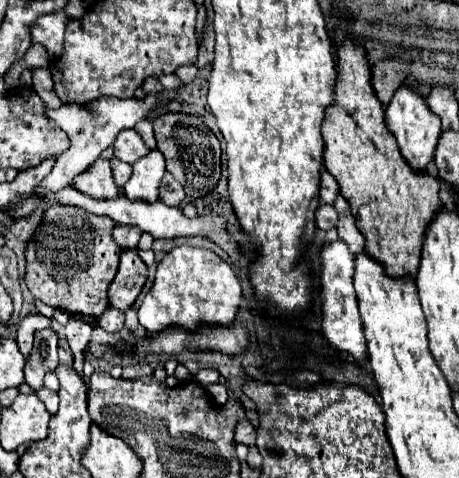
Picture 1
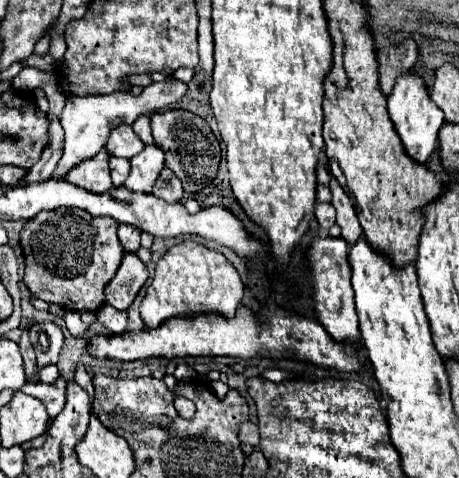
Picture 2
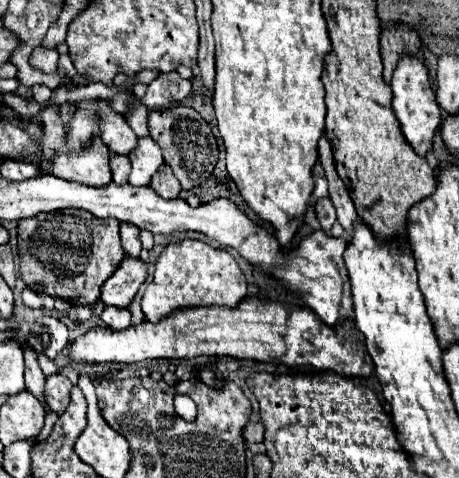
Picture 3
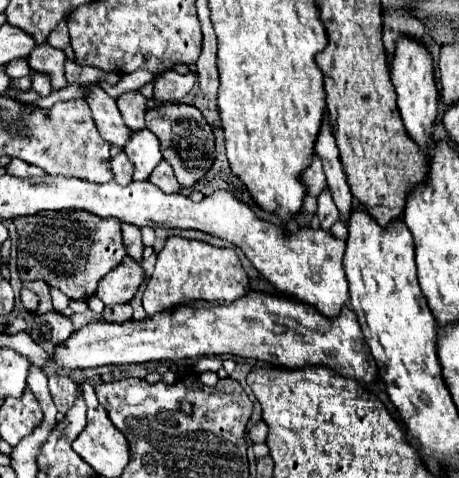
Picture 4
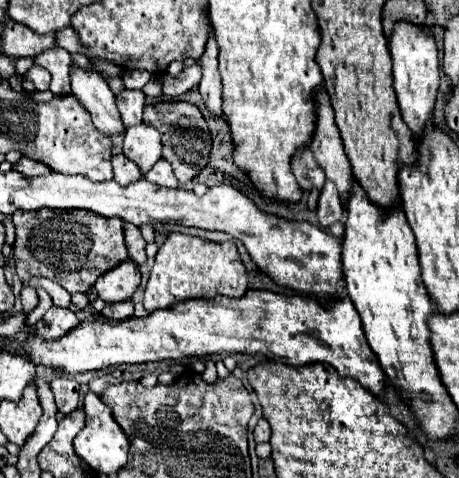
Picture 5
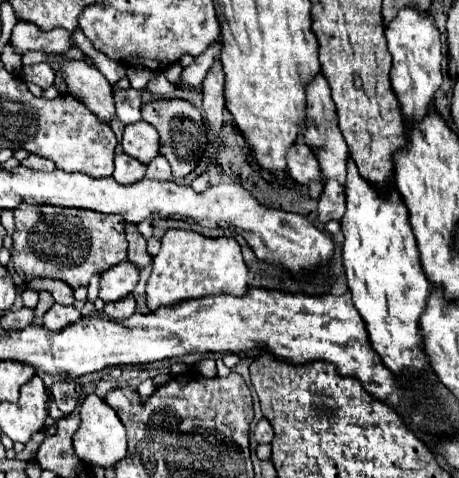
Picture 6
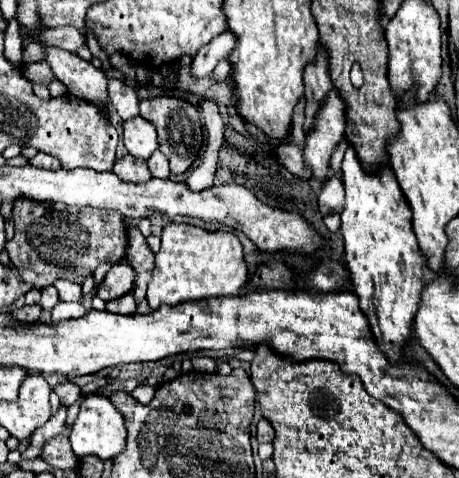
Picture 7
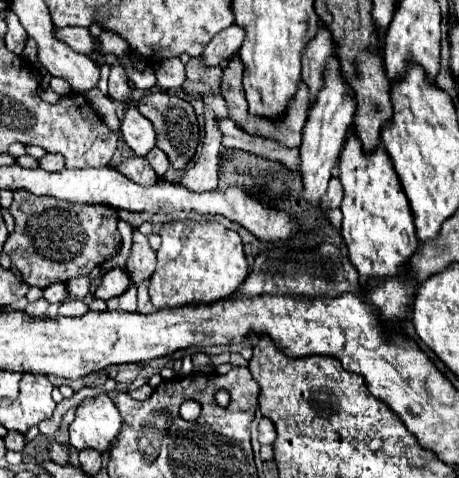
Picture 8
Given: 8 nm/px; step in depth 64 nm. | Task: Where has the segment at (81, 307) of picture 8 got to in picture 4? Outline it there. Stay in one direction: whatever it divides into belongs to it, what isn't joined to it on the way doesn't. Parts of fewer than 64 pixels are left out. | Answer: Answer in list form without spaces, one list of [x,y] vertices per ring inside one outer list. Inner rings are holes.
[[[52,310],[34,318],[30,336],[36,344],[40,344],[50,354],[56,346],[60,346],[70,338],[72,330],[74,330],[72,322],[66,316]]]

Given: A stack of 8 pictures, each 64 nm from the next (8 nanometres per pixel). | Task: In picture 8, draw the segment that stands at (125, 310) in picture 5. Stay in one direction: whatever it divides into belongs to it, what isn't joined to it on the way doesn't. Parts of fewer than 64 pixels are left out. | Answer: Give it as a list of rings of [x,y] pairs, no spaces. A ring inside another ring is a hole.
[[[132,284],[124,294],[108,300],[108,310],[122,310],[122,312],[136,312],[136,286]]]

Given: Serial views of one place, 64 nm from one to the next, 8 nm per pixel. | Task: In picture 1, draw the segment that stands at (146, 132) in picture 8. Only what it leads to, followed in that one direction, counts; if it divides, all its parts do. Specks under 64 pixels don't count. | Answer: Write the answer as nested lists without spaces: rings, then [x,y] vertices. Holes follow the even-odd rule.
[[[152,150],[144,160],[138,160],[134,164],[134,174],[124,186],[124,196],[132,202],[156,202],[158,200],[158,188],[160,180],[164,176],[164,156],[160,156],[158,150]]]

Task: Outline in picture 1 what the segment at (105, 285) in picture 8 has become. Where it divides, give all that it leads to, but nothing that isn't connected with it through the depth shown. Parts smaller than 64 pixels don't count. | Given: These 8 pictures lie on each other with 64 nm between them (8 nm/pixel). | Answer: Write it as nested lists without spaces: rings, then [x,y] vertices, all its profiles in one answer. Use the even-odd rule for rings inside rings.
[[[124,250],[120,256],[120,266],[114,282],[108,290],[110,306],[126,312],[138,298],[148,278],[148,268],[140,260],[136,250]]]

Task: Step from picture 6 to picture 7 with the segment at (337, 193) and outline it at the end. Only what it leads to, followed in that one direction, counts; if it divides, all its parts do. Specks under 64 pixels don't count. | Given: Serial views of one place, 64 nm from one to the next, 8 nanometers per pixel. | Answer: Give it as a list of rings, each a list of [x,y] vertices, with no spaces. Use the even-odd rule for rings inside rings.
[[[334,176],[326,180],[326,184],[318,196],[318,208],[320,208],[322,216],[342,214],[342,210],[344,210],[344,186]]]

